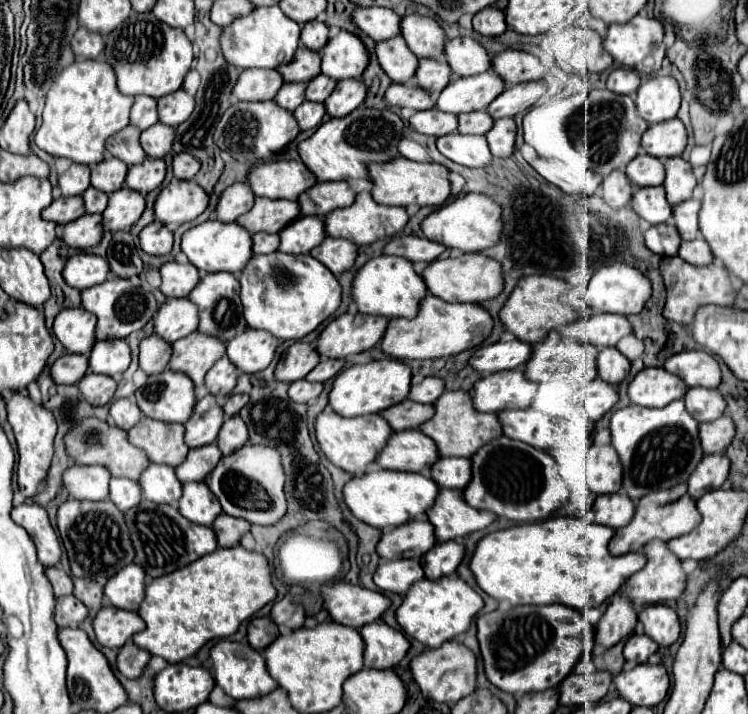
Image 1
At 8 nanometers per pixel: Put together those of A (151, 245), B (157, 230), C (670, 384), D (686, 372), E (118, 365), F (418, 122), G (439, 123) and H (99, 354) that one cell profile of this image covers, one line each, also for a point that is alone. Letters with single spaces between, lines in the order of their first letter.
A B
C
D
E H
F G

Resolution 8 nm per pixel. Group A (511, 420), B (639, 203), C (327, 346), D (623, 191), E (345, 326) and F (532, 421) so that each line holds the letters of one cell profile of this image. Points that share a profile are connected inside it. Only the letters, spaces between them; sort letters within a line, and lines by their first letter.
A F
B
C E
D

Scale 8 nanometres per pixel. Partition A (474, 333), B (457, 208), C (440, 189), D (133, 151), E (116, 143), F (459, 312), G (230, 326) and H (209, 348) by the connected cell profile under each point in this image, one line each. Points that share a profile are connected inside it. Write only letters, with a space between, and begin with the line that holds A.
A F
B
C
D E
G
H

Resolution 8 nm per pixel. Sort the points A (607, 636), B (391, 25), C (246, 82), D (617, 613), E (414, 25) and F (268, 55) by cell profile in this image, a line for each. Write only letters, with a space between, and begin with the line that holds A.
A D
B
C
E
F

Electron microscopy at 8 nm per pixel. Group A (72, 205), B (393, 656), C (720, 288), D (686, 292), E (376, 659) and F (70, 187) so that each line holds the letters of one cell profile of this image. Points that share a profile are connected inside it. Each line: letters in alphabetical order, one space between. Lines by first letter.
A
B E
C D
F

